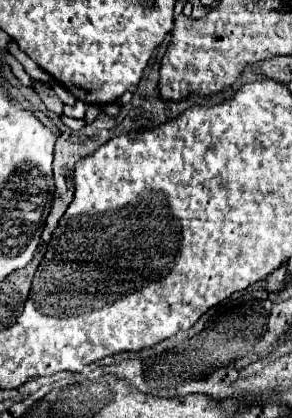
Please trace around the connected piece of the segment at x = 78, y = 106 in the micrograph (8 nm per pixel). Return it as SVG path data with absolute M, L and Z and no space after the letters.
M77 100L77 103L72 106L64 104L63 115L70 118L82 119L84 118L87 109L88 104L85 104L83 101Z

